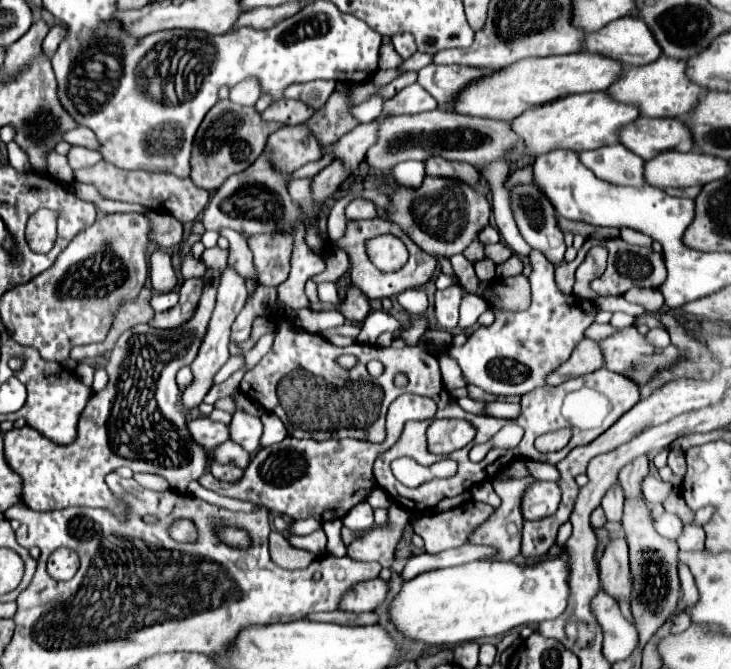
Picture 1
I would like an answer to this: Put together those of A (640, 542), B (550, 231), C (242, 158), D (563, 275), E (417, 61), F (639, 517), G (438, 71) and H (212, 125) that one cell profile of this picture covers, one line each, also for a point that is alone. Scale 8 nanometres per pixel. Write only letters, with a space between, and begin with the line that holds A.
A F
B
C H
D
E
G

